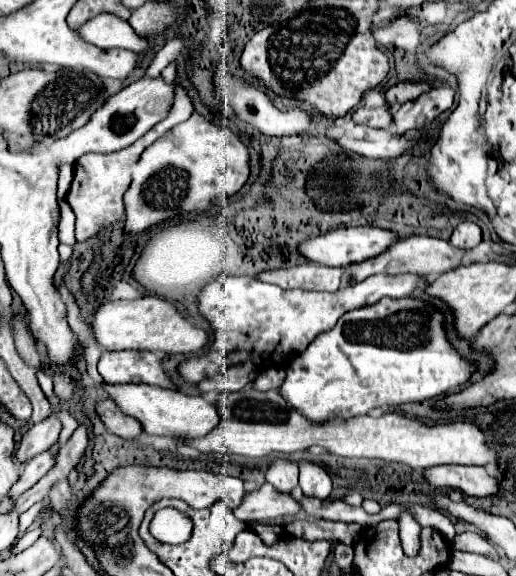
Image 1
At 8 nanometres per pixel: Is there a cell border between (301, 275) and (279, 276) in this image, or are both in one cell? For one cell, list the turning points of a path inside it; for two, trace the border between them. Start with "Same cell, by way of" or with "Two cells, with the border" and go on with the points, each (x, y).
Same cell, by way of (290, 273)

